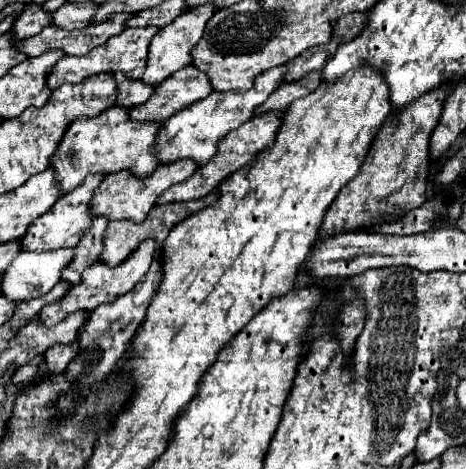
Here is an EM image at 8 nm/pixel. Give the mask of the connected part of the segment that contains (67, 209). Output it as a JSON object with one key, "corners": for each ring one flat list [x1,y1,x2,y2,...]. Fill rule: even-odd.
{"corners":[[87,175,87,179,75,187,71,193,59,197,59,203,55,203,55,207,51,207,51,211,47,211,47,215,41,215,39,219,35,219,35,223,31,223,31,227,27,229,27,235,23,235,21,239,21,249,23,251,55,251,55,249,63,249,63,247,75,247,79,243,79,239,89,231,91,227,91,211,89,211,89,201,93,191,99,187,101,183,101,175]]}

